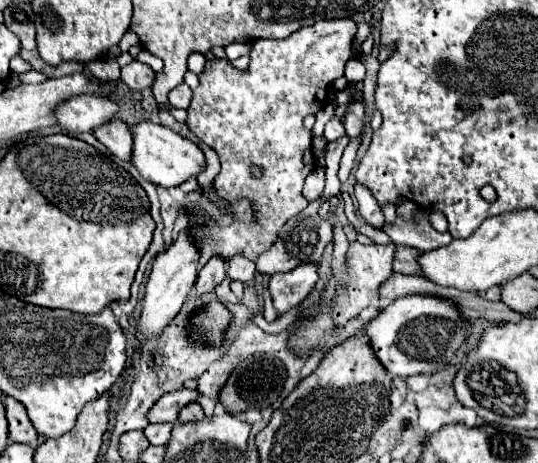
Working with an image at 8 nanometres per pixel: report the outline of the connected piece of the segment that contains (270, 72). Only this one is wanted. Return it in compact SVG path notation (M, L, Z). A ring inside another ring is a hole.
M320 20L320 22L312 24L312 26L306 26L306 28L296 30L292 36L288 36L288 38L284 38L284 40L256 40L256 42L252 44L250 66L248 66L246 72L238 72L236 68L232 68L232 64L230 64L226 58L206 60L204 72L198 74L200 86L194 90L192 102L190 102L190 106L188 106L188 120L186 120L186 124L188 124L188 128L190 128L204 144L208 144L208 146L218 154L218 158L220 158L220 162L222 162L222 168L220 168L220 174L214 178L212 188L214 188L214 192L216 192L218 198L222 198L222 200L226 200L226 202L230 204L230 208L234 210L234 216L230 216L230 214L228 214L226 210L222 210L222 208L216 208L216 204L204 194L202 188L186 194L186 216L188 216L188 226L186 226L186 230L188 230L188 236L192 238L194 246L200 250L200 266L204 266L212 256L220 256L222 260L228 262L228 260L230 260L232 256L236 256L236 254L244 254L248 260L256 262L256 258L258 258L262 252L266 252L266 250L278 240L278 230L280 230L294 214L302 212L302 210L308 206L308 202L306 202L304 196L302 196L302 184L304 184L306 176L312 172L312 168L316 168L316 160L314 160L312 146L310 146L310 142L312 142L312 132L306 130L302 122L304 122L304 118L306 118L308 114L316 114L318 110L324 108L324 104L326 104L326 100L328 100L330 84L332 84L336 78L344 76L344 66L346 66L346 62L352 58L352 38L354 38L354 36L356 36L356 22L354 22L354 20ZM252 166L258 166L258 168L262 170L262 176L260 176L260 178L252 178L252 172L250 172Z

